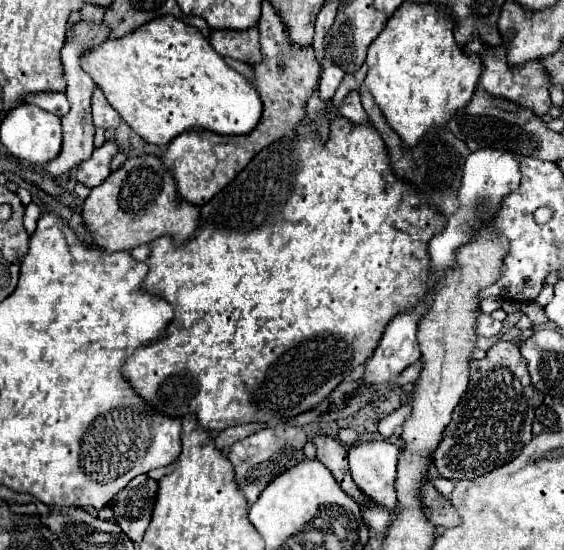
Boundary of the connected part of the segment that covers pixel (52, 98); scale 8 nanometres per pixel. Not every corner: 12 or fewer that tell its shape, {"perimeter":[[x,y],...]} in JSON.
{"perimeter":[[30,94],[28,104],[66,116],[70,104],[66,94]]}

